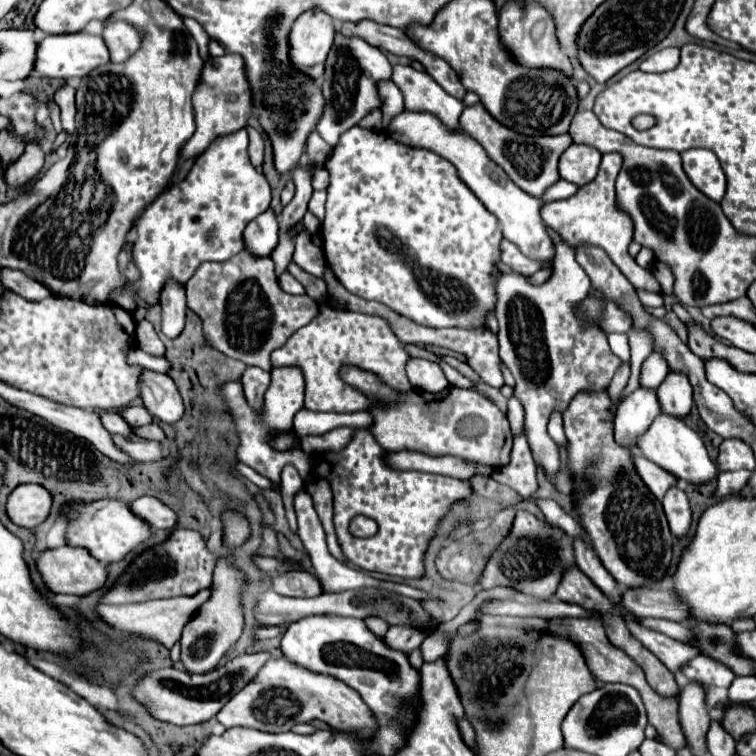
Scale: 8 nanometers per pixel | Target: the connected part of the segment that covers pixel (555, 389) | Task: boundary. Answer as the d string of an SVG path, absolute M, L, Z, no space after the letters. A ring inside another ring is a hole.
M500 274L500 280L496 284L498 290L498 302L496 302L496 318L500 322L500 358L510 368L516 386L514 386L514 398L522 402L524 406L524 434L528 438L530 450L534 454L536 464L550 476L554 476L560 470L560 456L557 444L550 438L547 432L548 420L552 412L564 412L570 404L570 400L578 392L602 392L608 388L612 376L622 366L622 360L610 350L606 334L598 328L582 328L578 318L572 312L574 302L584 300L584 294L590 292L590 280L582 274L572 274L572 278L550 278L542 286L532 288L522 276L518 274Z

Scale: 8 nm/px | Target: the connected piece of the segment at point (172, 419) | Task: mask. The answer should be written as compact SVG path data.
M146 370L140 382L140 398L148 412L166 424L176 424L184 416L182 396L174 380L166 374Z

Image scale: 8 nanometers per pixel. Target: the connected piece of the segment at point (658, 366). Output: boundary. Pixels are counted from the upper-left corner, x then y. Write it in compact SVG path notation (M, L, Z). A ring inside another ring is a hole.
M652 352L642 364L640 386L646 390L656 390L660 382L666 378L666 374L668 374L668 368L664 364L664 358L658 352Z

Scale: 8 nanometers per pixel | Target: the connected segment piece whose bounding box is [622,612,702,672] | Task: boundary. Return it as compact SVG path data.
M622 612L630 632L654 654L660 658L660 662L672 670L672 672L678 672L684 664L688 664L692 658L700 656L702 652L696 648L696 646L690 646L690 644L684 644L684 642L678 642L674 638L668 638L660 632L654 632L654 630L648 630L648 628L642 628L640 624L636 624L634 616L628 614L628 612Z

